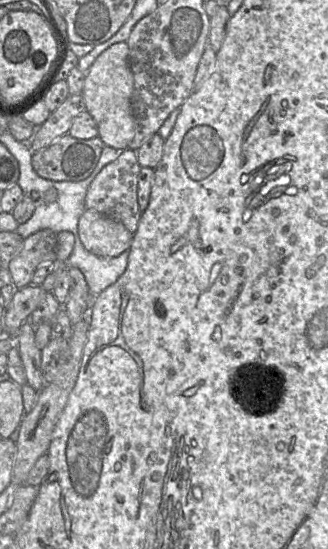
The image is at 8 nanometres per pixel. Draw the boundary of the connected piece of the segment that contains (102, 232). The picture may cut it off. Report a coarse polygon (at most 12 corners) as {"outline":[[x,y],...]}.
{"outline":[[88,208],[79,219],[85,249],[100,257],[129,251],[124,224]]}

